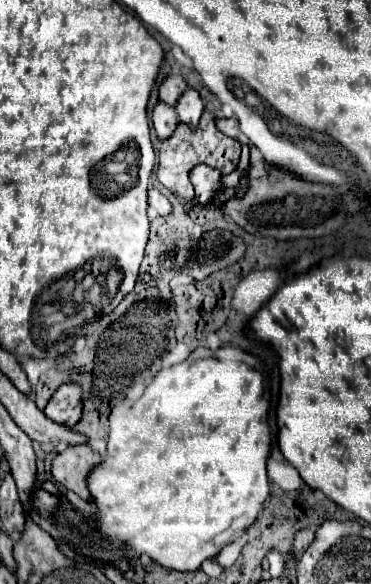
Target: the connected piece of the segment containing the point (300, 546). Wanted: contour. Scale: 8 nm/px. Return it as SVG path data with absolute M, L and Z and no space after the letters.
M300 530L296 536L294 536L294 546L292 546L292 556L296 560L300 560L300 556L304 554L306 546L312 542L314 538L314 532L312 530Z

